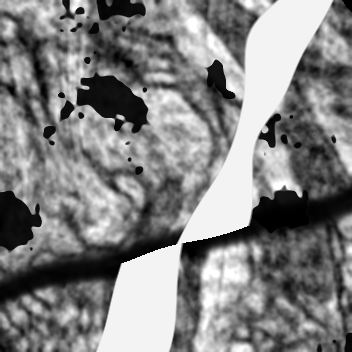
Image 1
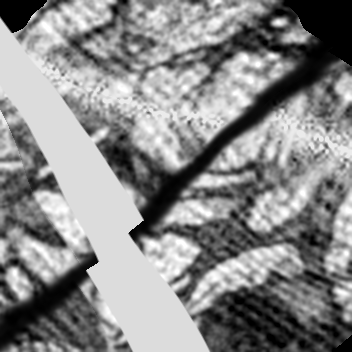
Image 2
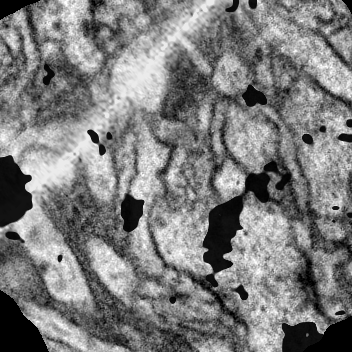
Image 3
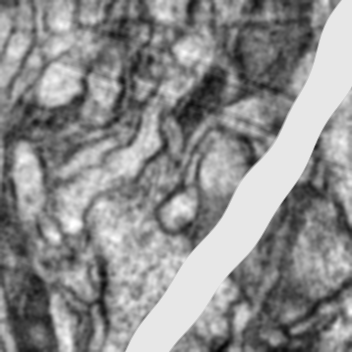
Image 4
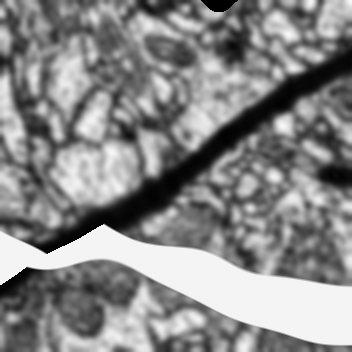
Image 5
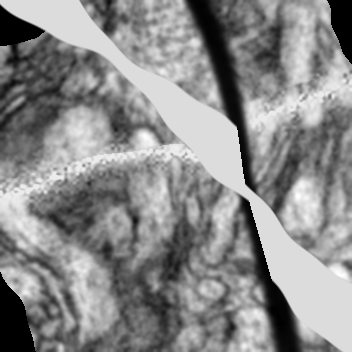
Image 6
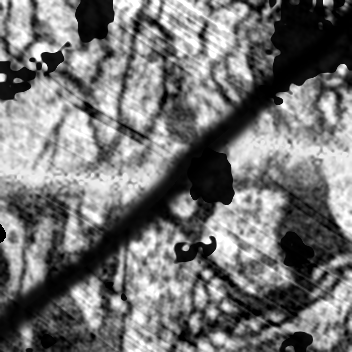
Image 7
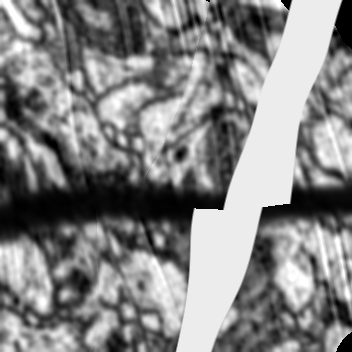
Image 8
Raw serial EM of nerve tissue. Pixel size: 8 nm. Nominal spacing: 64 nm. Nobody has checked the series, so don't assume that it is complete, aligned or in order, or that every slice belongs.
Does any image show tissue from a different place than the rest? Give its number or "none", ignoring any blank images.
5

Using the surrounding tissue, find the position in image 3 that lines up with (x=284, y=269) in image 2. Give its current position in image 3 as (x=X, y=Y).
(x=53, y=277)

